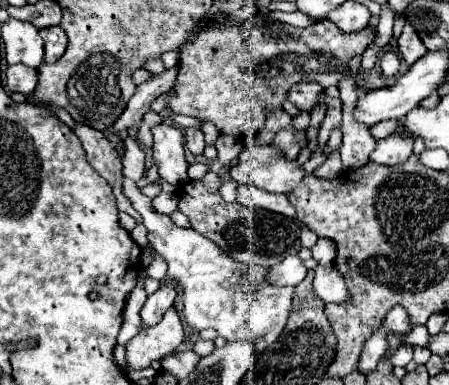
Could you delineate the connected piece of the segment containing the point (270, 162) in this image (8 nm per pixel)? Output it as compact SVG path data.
M276 145L244 147L238 165L230 169L234 181L270 193L290 193L306 175L298 161L288 161Z

